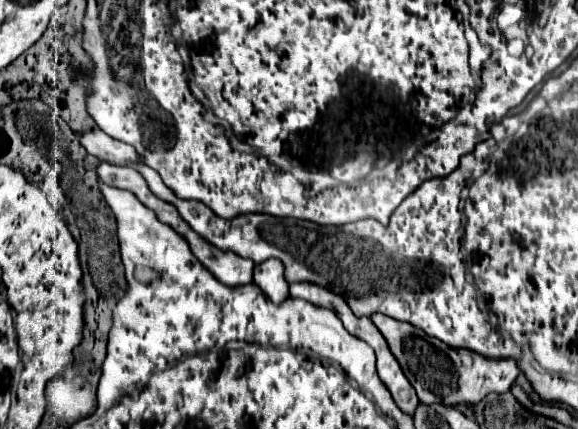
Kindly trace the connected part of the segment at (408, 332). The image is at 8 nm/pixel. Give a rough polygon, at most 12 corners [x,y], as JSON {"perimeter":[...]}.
{"perimeter":[[376,313],[426,405],[478,405],[520,373]]}

